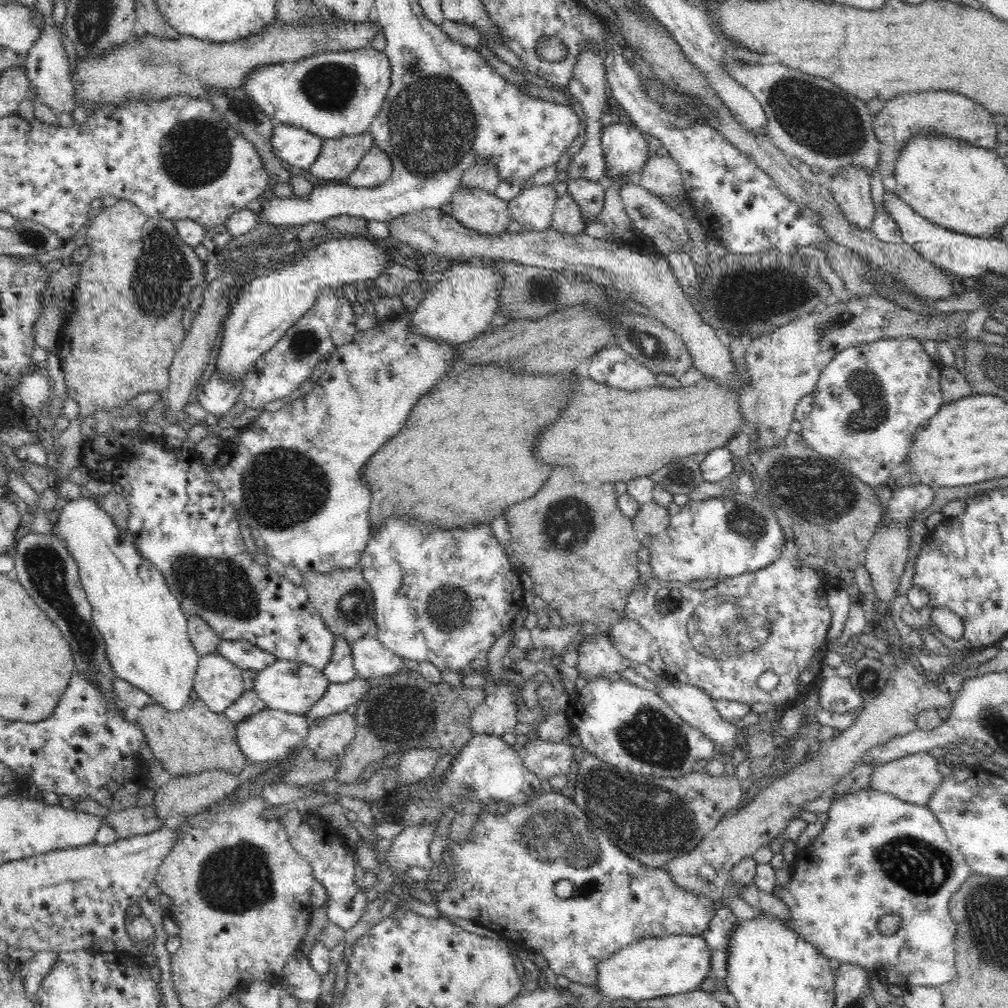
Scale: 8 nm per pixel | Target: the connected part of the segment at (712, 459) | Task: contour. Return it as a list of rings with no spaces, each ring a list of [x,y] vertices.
[[[725,446],[709,450],[699,466],[703,480],[727,483],[734,472],[734,464],[738,461],[740,460]]]

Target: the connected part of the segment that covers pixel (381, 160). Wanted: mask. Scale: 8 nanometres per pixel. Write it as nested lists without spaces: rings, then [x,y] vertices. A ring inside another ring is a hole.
[[[373,147],[344,182],[348,189],[372,189],[384,184],[392,171],[393,164],[388,155]]]

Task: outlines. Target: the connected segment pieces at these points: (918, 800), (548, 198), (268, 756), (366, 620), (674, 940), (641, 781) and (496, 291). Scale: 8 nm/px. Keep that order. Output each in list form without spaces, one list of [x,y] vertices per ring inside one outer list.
[[[922,751],[878,765],[872,772],[869,788],[894,795],[912,804],[926,805],[940,786],[942,778],[943,775],[938,770],[938,759],[929,751]]]
[[[552,184],[526,188],[507,202],[511,220],[520,224],[524,231],[550,229],[557,198]]]
[[[265,707],[262,712],[237,724],[236,743],[249,762],[270,762],[286,757],[294,747],[302,746],[309,734],[311,720],[301,714],[290,714]]]
[[[359,566],[339,569],[332,572],[304,572],[302,573],[304,591],[310,598],[310,603],[320,612],[322,621],[334,637],[342,637],[350,644],[373,632],[376,606],[372,589],[366,582]]]
[[[701,935],[650,937],[613,952],[596,967],[594,985],[605,1000],[650,1000],[696,990],[708,977],[711,952]]]
[[[579,744],[576,750],[577,762],[572,782],[560,792],[574,800],[578,808],[583,810],[593,824],[601,828],[624,854],[650,868],[663,867],[669,860],[688,854],[704,838],[704,835],[724,818],[725,812],[738,806],[742,793],[746,789],[746,785],[743,785],[744,781],[737,779],[731,773],[724,772],[714,777],[705,771],[692,771],[676,779],[632,775],[604,762]]]
[[[478,262],[450,265],[436,285],[426,286],[418,306],[409,315],[411,330],[436,342],[460,344],[471,341],[491,326],[492,315],[498,310],[502,281],[503,274],[491,266]]]

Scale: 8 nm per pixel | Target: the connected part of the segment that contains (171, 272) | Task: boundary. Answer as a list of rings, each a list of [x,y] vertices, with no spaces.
[[[118,200],[118,202],[110,207],[103,207],[101,210],[92,214],[92,220],[88,223],[86,230],[86,246],[90,249],[90,256],[88,260],[84,260],[81,263],[80,274],[78,280],[74,286],[70,288],[68,298],[69,315],[67,319],[63,321],[61,326],[61,333],[59,339],[56,341],[56,350],[62,370],[64,371],[65,383],[68,389],[68,398],[74,399],[78,403],[80,412],[80,418],[86,418],[89,415],[98,412],[98,410],[110,413],[112,408],[118,408],[119,406],[126,406],[128,401],[147,392],[158,392],[163,395],[168,388],[170,369],[173,363],[173,358],[176,356],[176,351],[180,348],[180,344],[186,336],[186,329],[182,324],[182,316],[184,316],[184,310],[188,306],[188,300],[190,300],[190,294],[194,288],[203,288],[206,284],[204,275],[207,272],[203,261],[198,257],[198,254],[194,252],[193,248],[186,244],[178,235],[176,231],[176,225],[173,220],[161,219],[158,217],[146,216],[136,204],[129,200]]]

